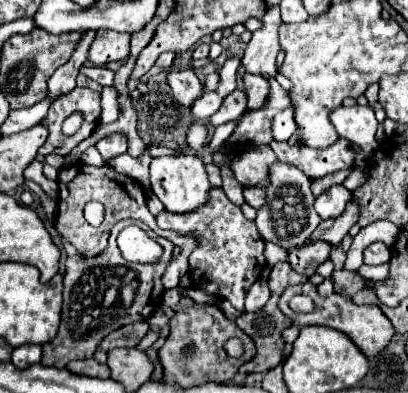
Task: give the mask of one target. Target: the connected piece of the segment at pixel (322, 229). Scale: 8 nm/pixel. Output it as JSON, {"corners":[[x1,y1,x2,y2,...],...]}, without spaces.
{"corners":[[351,200,351,202,347,204,347,208,345,208,345,214,339,216,339,218,335,218,335,220,323,220,323,222,317,226,317,230,313,232,313,236,309,238,309,242,313,242,313,240,323,240,323,242,327,242,327,244,331,244,331,246,341,244,343,236,345,236,345,234,349,232,349,228,357,222,357,214,359,214,359,208,357,208,357,204]]}

